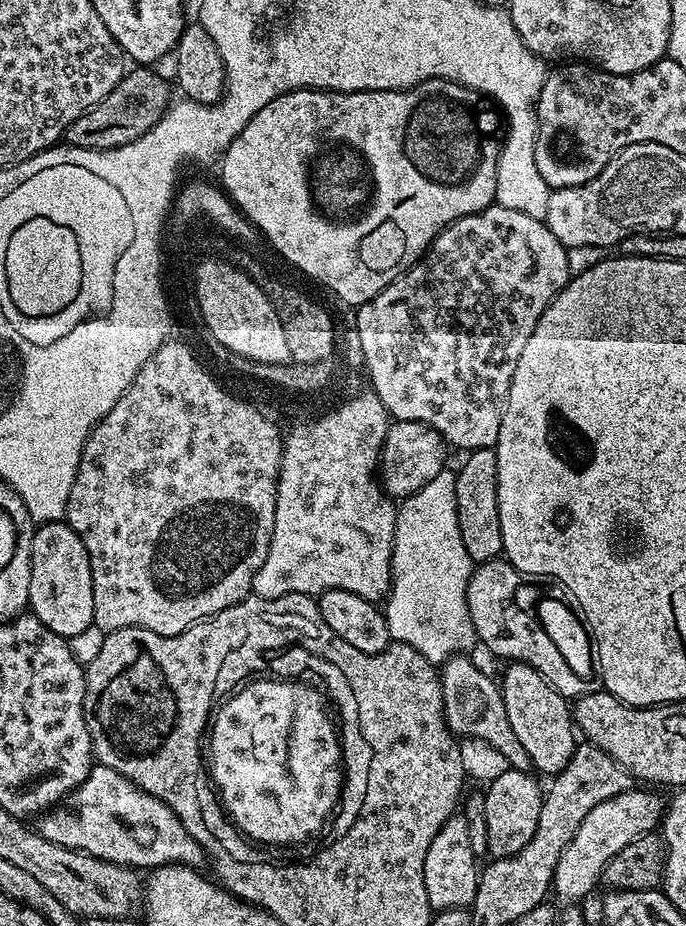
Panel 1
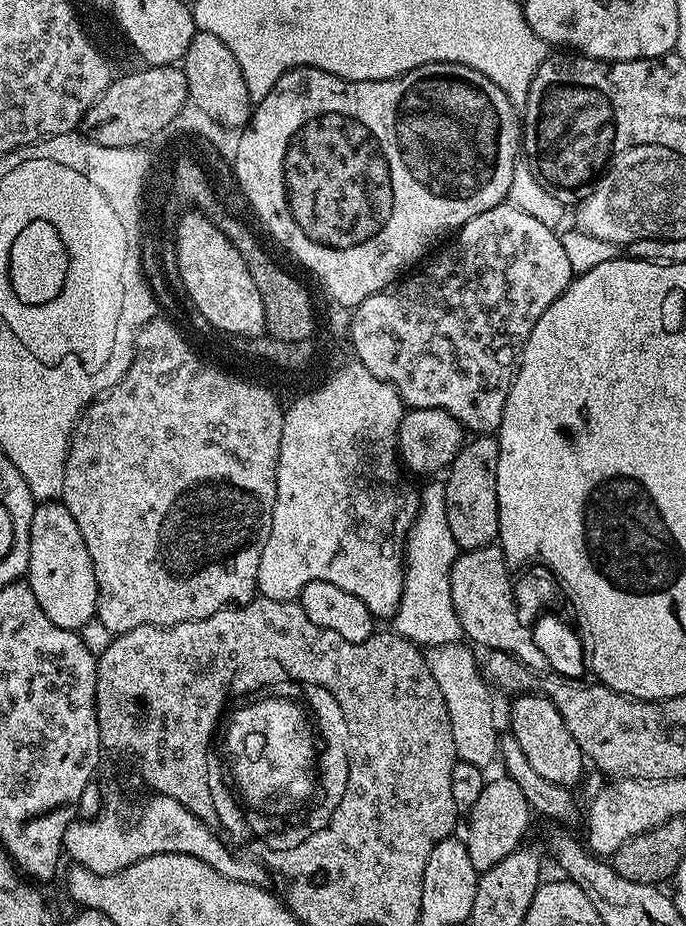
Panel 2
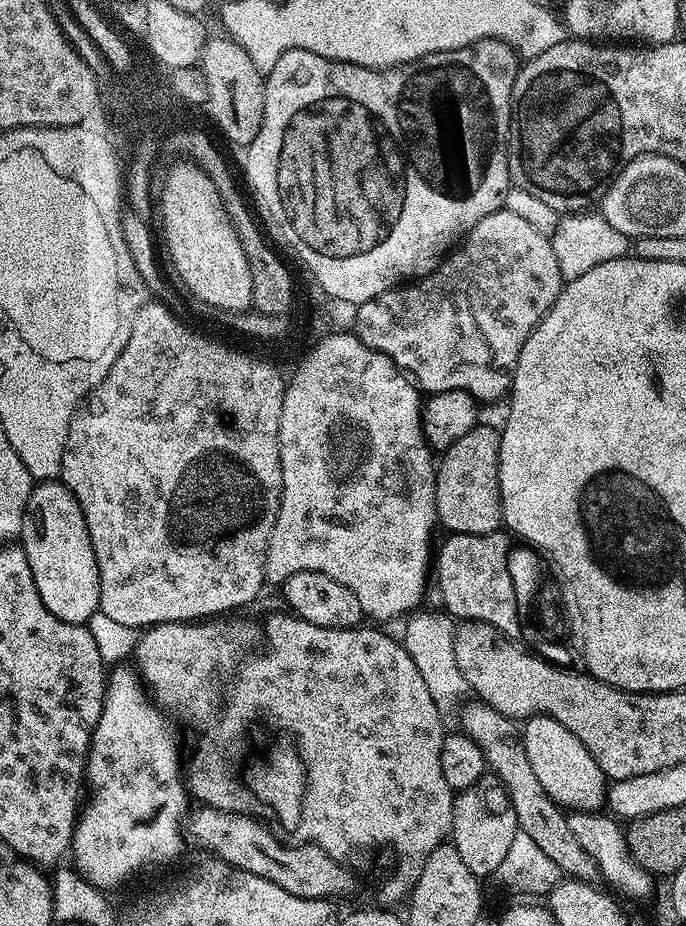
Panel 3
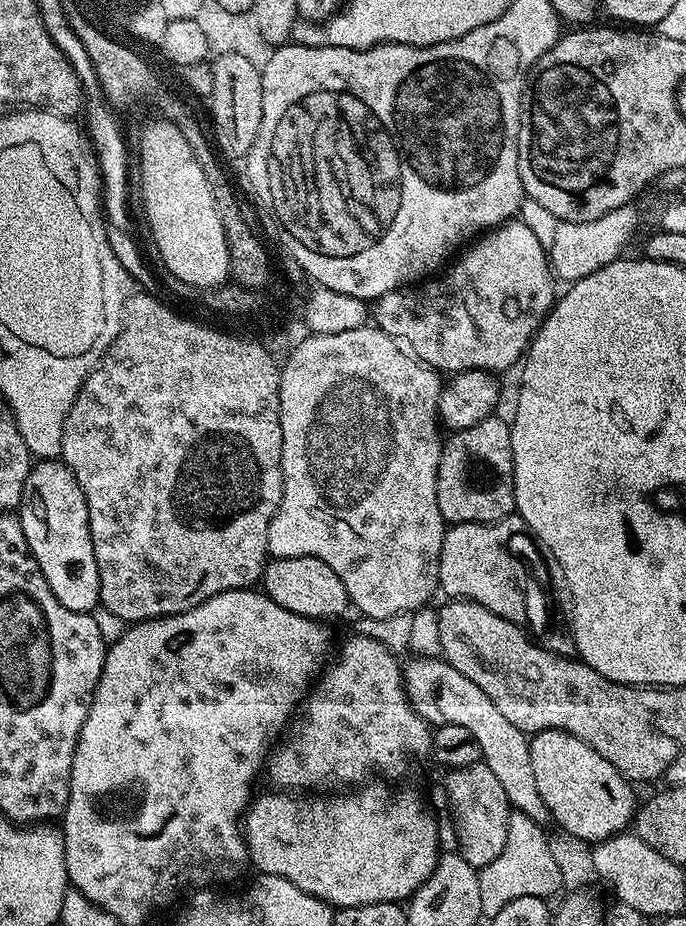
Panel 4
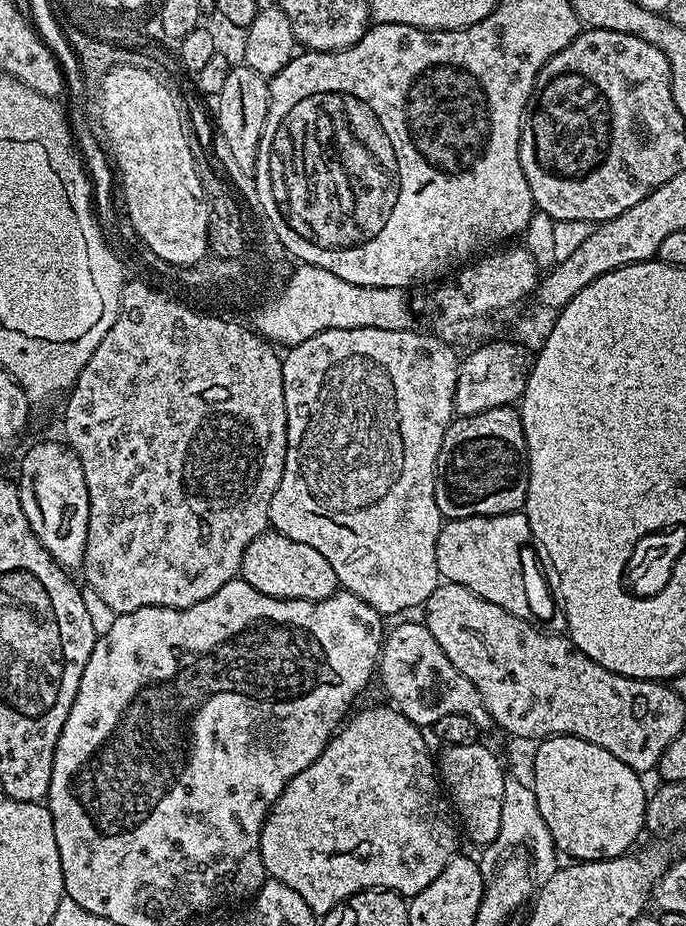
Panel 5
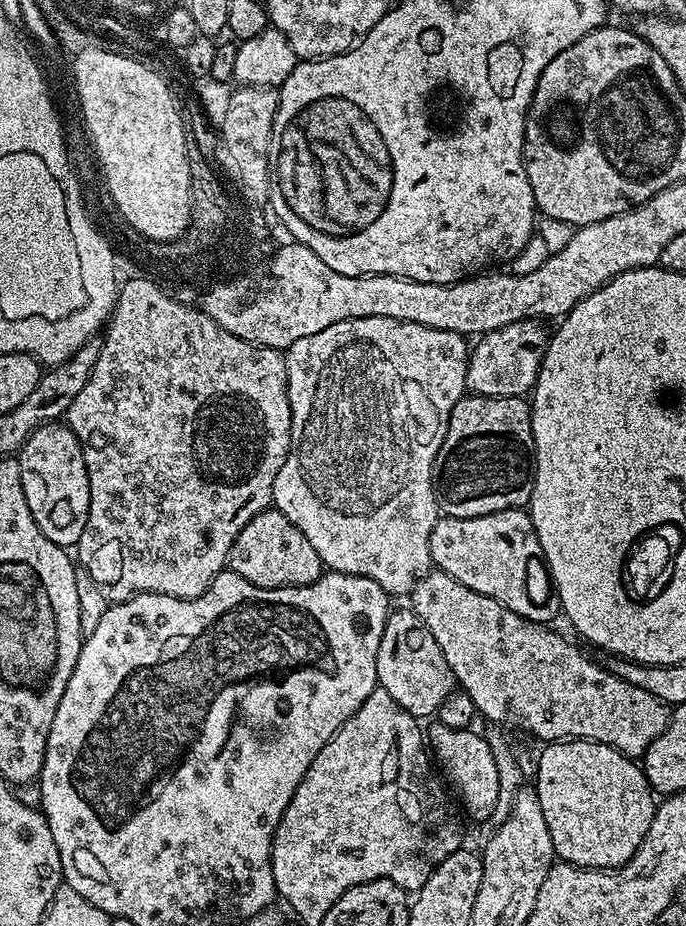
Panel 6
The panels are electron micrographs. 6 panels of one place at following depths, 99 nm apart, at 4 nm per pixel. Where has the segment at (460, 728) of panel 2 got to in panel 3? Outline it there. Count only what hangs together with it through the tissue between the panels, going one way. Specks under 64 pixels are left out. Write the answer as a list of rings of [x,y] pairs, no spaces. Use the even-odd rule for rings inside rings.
[[[417,611],[407,617],[408,625],[404,628],[402,643],[405,650],[414,658],[414,664],[418,666],[418,672],[426,681],[426,686],[430,689],[430,698],[438,706],[442,714],[449,714],[461,707],[469,695],[468,683],[464,681],[462,670],[458,668],[458,658],[454,656],[454,638],[456,637],[457,621],[443,611],[424,612]]]

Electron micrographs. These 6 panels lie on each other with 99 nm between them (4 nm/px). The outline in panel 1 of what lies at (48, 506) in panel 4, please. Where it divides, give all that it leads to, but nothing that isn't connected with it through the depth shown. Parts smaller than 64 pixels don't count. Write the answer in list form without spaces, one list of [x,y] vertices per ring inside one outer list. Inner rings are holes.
[[[64,520],[41,524],[32,534],[32,565],[28,608],[54,634],[70,638],[92,625],[94,586],[90,558],[82,538]]]

